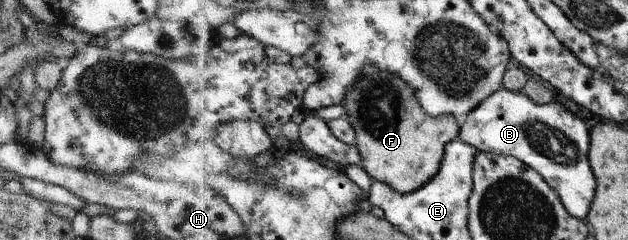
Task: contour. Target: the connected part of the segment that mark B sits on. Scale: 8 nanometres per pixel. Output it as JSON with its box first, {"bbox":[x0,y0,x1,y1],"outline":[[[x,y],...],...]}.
{"bbox":[458,89,596,221],"outline":[[[499,89],[471,113],[460,127],[458,136],[478,150],[496,155],[509,155],[536,170],[557,192],[566,211],[586,221],[596,182],[588,164],[591,137],[584,122],[564,110],[555,100],[549,104],[534,103],[522,92]]]}

